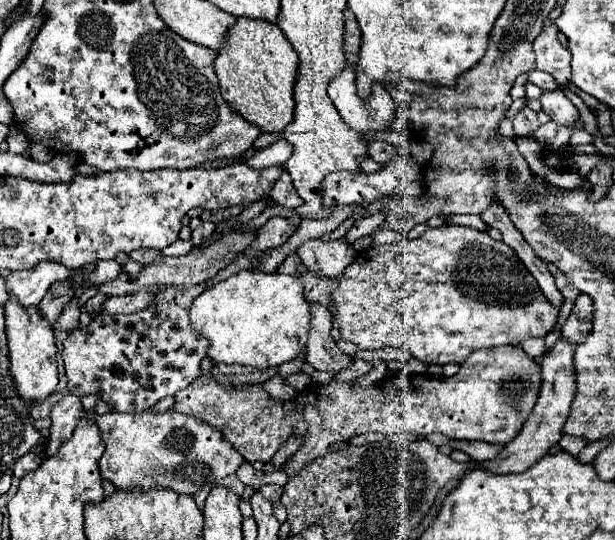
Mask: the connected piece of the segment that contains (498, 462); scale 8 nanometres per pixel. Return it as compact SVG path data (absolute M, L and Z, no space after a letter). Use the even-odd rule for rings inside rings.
M559 338L555 342L555 346L551 350L547 350L547 354L543 354L543 362L541 362L541 366L543 366L543 376L541 376L543 384L541 384L539 400L537 400L529 420L523 424L521 432L517 434L517 438L513 438L505 446L501 456L497 456L497 458L487 462L491 472L497 472L497 474L525 472L531 464L535 464L535 460L545 456L555 442L559 442L559 438L563 436L563 426L567 422L571 404L575 400L575 390L577 390L575 366L573 366L575 348L577 348L577 344L565 342L565 338Z

